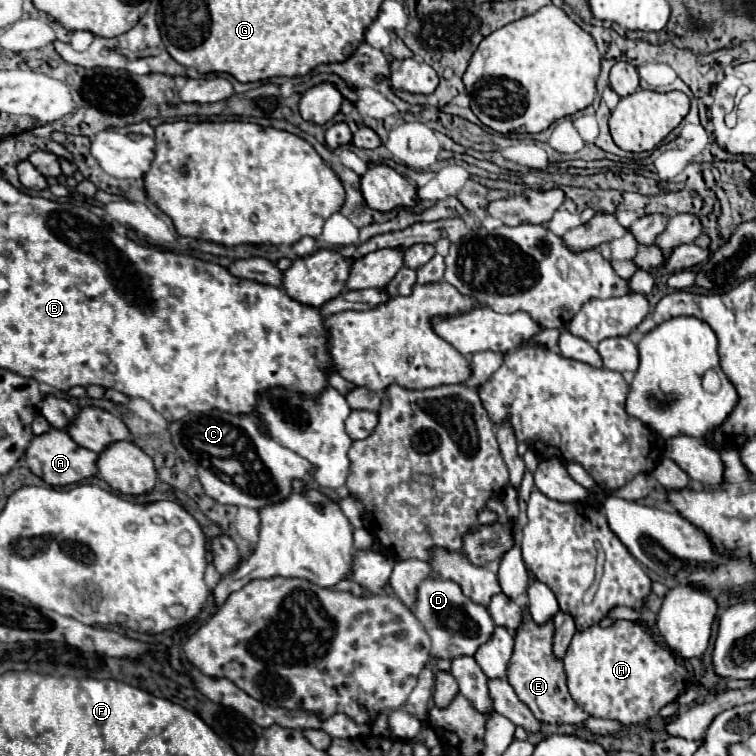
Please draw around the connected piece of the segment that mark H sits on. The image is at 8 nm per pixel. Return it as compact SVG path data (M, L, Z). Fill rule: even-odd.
M618 620L610 628L594 626L588 628L586 632L576 632L564 656L564 672L568 676L570 696L580 708L584 708L590 716L622 720L622 724L646 724L650 718L658 716L660 708L674 702L678 694L682 694L682 690L688 686L688 680L684 678L688 674L674 660L672 652L652 642L650 634L644 630L642 624L624 622L624 620Z

